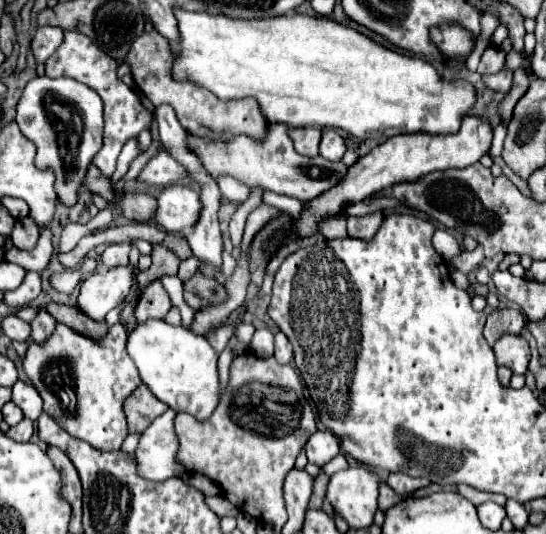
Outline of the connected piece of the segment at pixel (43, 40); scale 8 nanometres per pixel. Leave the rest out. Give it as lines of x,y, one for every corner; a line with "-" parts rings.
40,26
32,38
32,54
38,64
44,64
62,44
62,30
54,26

